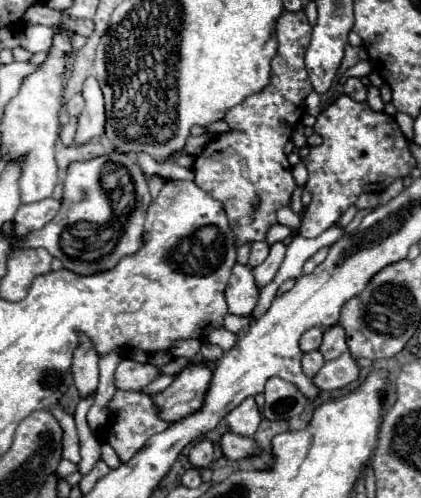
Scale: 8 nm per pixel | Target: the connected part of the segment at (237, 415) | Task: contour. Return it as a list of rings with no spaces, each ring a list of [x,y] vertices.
[[[246,398],[240,406],[236,406],[228,416],[226,416],[226,422],[230,426],[230,430],[234,434],[240,434],[240,436],[252,436],[260,424],[262,416],[258,412],[258,406],[254,402],[254,398]]]

